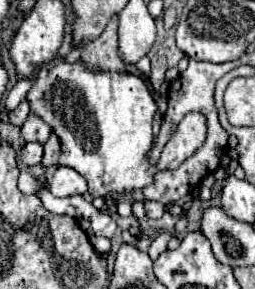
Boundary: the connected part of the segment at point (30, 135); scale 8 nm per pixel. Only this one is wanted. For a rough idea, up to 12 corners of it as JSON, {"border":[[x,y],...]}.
{"border":[[27,116],[21,126],[25,142],[45,144],[51,134],[49,124],[39,116]]}

